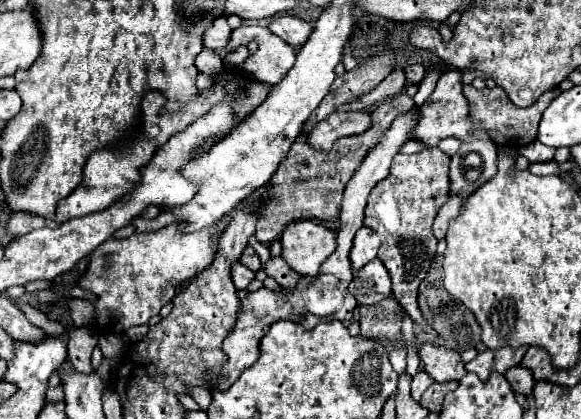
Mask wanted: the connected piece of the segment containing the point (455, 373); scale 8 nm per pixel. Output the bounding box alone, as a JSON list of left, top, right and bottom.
[418,343,466,383]

